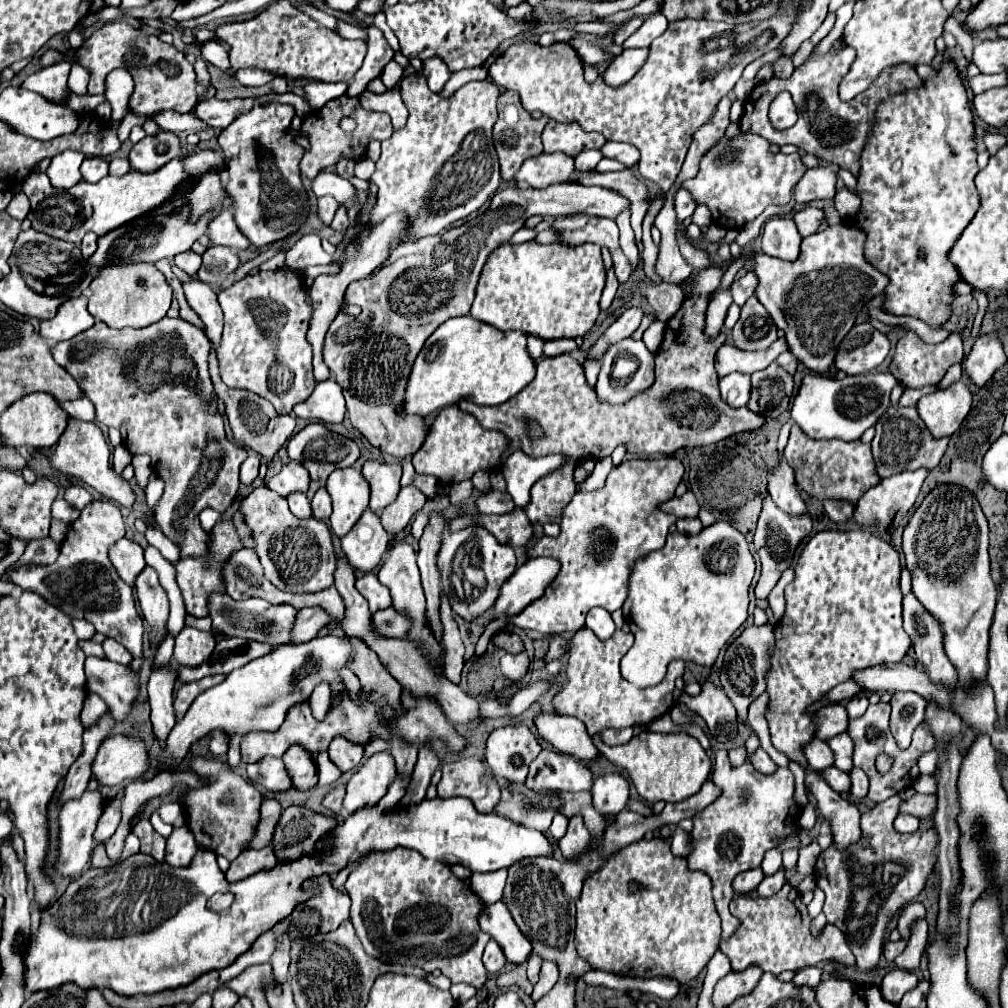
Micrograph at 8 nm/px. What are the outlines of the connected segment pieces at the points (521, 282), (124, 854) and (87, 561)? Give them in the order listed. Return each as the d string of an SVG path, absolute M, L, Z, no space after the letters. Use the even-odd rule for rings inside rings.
M537 241L527 243L503 243L499 245L489 257L481 271L479 283L477 283L477 295L471 307L471 317L489 323L501 331L523 331L527 335L541 337L543 341L549 339L573 339L579 335L585 335L597 321L599 315L599 299L605 287L607 271L601 259L601 249L591 243L583 243L577 247L571 247L567 243L549 243L541 245Z
M130 831L125 839L125 847L123 847L123 851L121 851L121 859L127 859L127 857L131 857L131 855L135 855L135 853L139 853L139 839Z
M93 499L69 527L69 533L61 545L59 559L51 565L15 565L5 569L7 579L27 591L43 595L49 603L59 607L73 619L87 619L97 631L119 641L135 657L131 669L139 671L143 663L143 619L139 617L133 601L133 591L127 587L107 559L111 543L125 537L125 523L121 511L111 501Z

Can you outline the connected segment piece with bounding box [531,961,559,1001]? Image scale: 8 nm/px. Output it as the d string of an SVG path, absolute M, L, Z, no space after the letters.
M543 961L541 973L539 973L539 983L537 983L535 989L533 989L531 999L533 999L533 1001L539 1001L543 995L547 995L547 993L553 989L553 985L557 983L557 979L559 979L557 975L559 975L559 973L557 973L555 963L551 963L551 961Z

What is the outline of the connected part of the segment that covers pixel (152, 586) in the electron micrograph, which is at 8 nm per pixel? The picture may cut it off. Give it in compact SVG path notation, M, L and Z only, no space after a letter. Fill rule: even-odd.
M145 567L137 581L135 581L137 597L143 609L143 615L149 625L149 647L157 649L163 639L169 635L167 631L167 617L169 617L169 599L167 593L161 589L161 583L155 575L153 567Z

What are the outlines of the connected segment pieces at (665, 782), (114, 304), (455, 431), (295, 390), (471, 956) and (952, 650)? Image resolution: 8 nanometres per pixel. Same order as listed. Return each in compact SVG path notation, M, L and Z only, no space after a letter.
M641 731L629 743L619 745L619 747L605 745L599 739L599 733L595 733L593 743L599 749L599 753L605 755L613 765L617 765L629 773L639 795L649 803L685 801L687 797L695 795L701 789L701 785L707 781L707 777L711 773L711 759L707 757L705 749L699 745L697 739L689 737L687 733L677 733L677 735L669 733L667 735L667 733Z
M131 263L131 265L111 265L101 267L99 275L91 283L89 313L95 319L101 319L111 329L143 329L163 319L171 307L173 289L165 281L163 273L157 271L151 263Z
M457 405L441 409L437 419L431 423L431 433L427 435L419 453L413 455L413 465L417 473L435 475L441 485L455 485L465 479L471 479L475 471L493 471L499 469L499 459L507 451L509 439L499 431L487 431L479 421L461 411Z
M291 269L259 271L257 275L247 275L245 279L233 283L229 289L219 293L219 305L225 313L223 339L217 351L223 381L227 383L227 387L247 389L271 401L281 415L291 413L293 405L305 401L317 385L311 365L311 357L313 357L311 345L305 339L311 319L311 307L305 299L307 293L301 291L299 283L301 283L301 275Z
M397 847L383 855L367 855L347 877L345 891L351 897L351 923L357 937L363 943L367 955L381 959L385 963L397 965L417 965L429 973L439 969L451 979L451 983L469 983L481 989L487 981L487 969L481 963L481 955L491 935L483 933L479 927L479 915L485 903L465 887L451 871L451 865L423 859L417 851L407 851Z
M937 485L923 503L915 509L903 531L903 553L913 577L913 591L917 599L935 615L945 633L945 653L955 665L959 679L985 679L989 627L997 601L997 585L991 577L989 561L989 527L975 495L961 485Z

